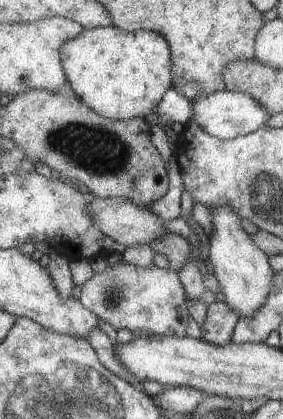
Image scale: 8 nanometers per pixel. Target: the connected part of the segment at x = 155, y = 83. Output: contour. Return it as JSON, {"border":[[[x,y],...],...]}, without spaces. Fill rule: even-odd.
{"border":[[[115,26],[111,27],[93,27],[92,29],[85,29],[80,35],[70,38],[67,42],[64,42],[61,48],[61,60],[63,62],[64,71],[67,75],[67,85],[71,87],[75,94],[85,103],[87,106],[96,111],[102,117],[115,120],[125,120],[137,117],[151,116],[151,113],[156,110],[161,98],[165,96],[165,92],[172,86],[172,52],[170,50],[168,39],[162,34],[155,31],[146,31],[143,29],[137,29],[135,32],[122,31]]]}

